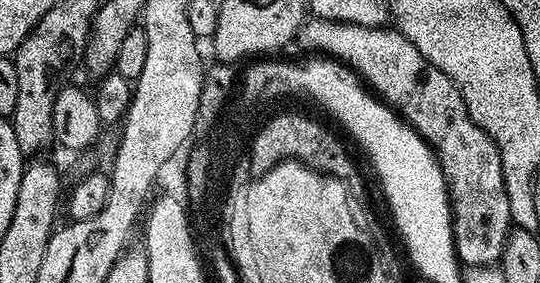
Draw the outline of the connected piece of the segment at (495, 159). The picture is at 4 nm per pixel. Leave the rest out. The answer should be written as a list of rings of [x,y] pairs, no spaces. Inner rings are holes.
[[[312,16],[304,20],[297,37],[300,42],[303,40],[305,48],[316,49],[319,52],[316,54],[345,63],[348,69],[358,74],[374,90],[380,101],[390,105],[426,141],[441,167],[447,184],[447,196],[451,199],[455,253],[464,266],[494,266],[502,258],[507,236],[513,228],[509,215],[509,195],[505,195],[505,179],[501,171],[501,155],[493,139],[489,139],[489,135],[485,135],[485,131],[473,123],[465,107],[465,99],[461,99],[461,91],[457,91],[449,75],[437,71],[437,67],[428,63],[417,47],[413,47],[413,43],[409,43],[409,39],[405,39],[405,35],[394,27],[374,29]]]

